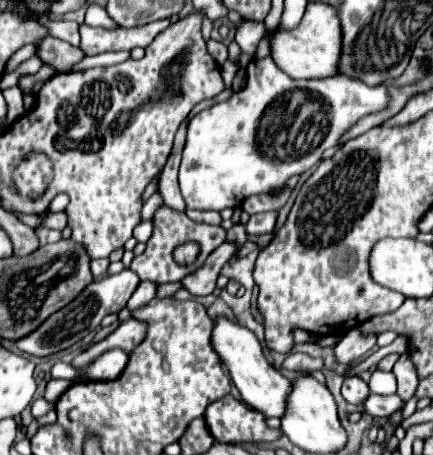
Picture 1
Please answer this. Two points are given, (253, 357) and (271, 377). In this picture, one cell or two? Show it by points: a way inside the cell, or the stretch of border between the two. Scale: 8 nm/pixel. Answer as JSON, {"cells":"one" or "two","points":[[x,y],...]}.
{"cells":"one","points":[[258,370]]}

